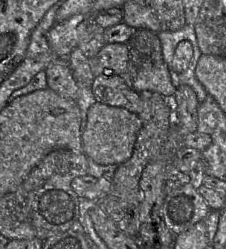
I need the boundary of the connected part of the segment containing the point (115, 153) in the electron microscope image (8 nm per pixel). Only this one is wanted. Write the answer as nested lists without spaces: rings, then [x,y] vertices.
[[[96,102],[89,108],[86,125],[81,132],[83,153],[99,165],[118,166],[131,157],[140,129],[141,120],[137,114],[123,107],[112,107]]]

